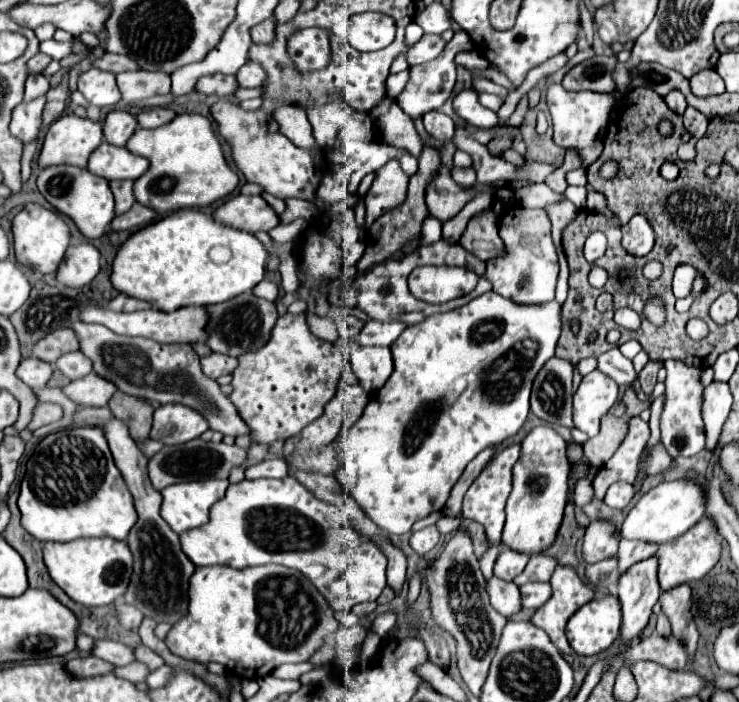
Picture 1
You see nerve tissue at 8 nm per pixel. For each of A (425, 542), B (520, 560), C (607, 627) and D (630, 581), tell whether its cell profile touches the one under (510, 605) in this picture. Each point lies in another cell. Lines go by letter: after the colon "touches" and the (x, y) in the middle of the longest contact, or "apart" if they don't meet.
A: apart
B: touches (501, 578)
C: apart
D: apart

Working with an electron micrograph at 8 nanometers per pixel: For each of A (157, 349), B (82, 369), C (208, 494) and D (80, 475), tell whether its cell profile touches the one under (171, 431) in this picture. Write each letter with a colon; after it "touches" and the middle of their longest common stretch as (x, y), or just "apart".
A: touches (187, 407)
B: apart
C: apart
D: apart

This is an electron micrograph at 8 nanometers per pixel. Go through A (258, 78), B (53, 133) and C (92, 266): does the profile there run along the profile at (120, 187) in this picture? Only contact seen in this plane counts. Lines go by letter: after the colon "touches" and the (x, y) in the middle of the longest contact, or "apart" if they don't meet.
A: apart
B: apart
C: apart

